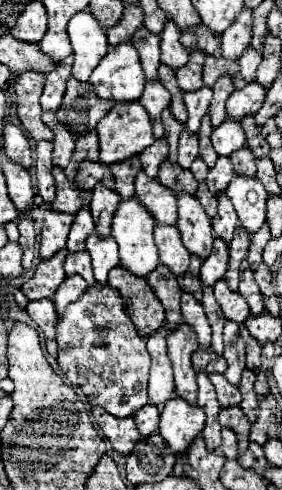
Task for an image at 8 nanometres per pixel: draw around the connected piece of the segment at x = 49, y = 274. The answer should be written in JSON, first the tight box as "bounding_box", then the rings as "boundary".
{"bounding_box":[23,249,67,301],"boundary":[[[61,249],[57,255],[53,255],[51,259],[43,259],[33,277],[29,281],[23,283],[23,293],[27,295],[29,301],[35,299],[51,299],[53,291],[57,289],[57,283],[61,283],[61,279],[65,279],[65,271],[63,271],[63,261],[67,257],[67,249]]]}

